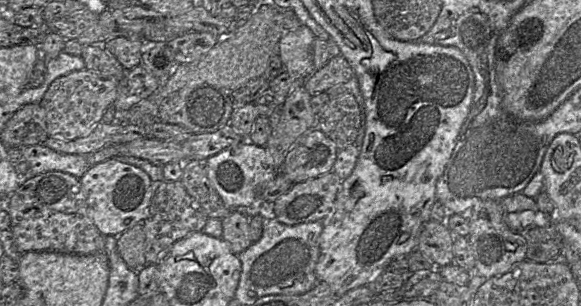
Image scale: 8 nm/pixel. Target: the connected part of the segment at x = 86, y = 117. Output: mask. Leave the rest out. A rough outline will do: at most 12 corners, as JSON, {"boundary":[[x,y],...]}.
{"boundary":[[74,71],[39,105],[49,138],[92,132],[113,105],[120,80]]}

